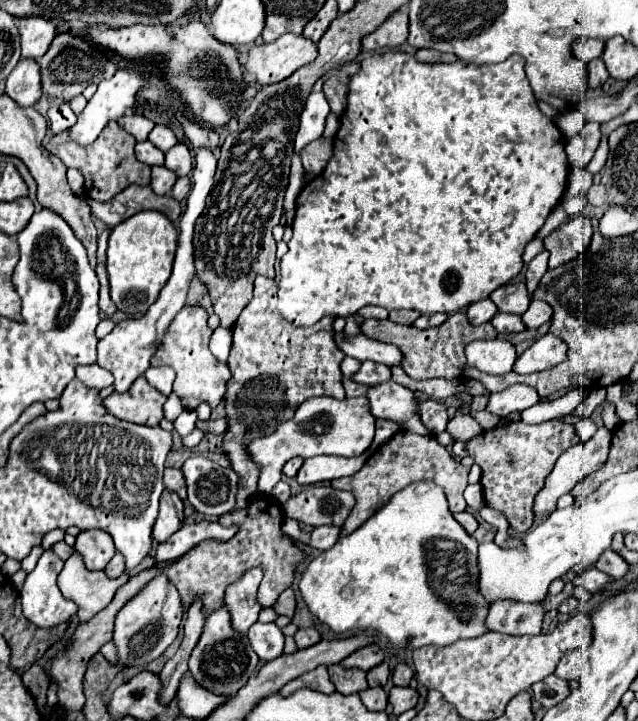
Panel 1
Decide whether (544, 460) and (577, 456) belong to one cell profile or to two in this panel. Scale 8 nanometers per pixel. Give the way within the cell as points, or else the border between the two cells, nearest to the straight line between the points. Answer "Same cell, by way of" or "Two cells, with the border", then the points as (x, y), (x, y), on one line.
Two cells, with the border (534, 517), (533, 506), (535, 498), (545, 485), (546, 479), (553, 471), (559, 456), (565, 450), (580, 445), (582, 441)

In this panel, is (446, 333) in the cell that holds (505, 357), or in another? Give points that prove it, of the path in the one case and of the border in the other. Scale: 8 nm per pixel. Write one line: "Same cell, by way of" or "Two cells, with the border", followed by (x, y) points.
Two cells, with the border (466, 363), (464, 349), (465, 346), (467, 346), (467, 344), (470, 344), (475, 340), (494, 340), (499, 336)

